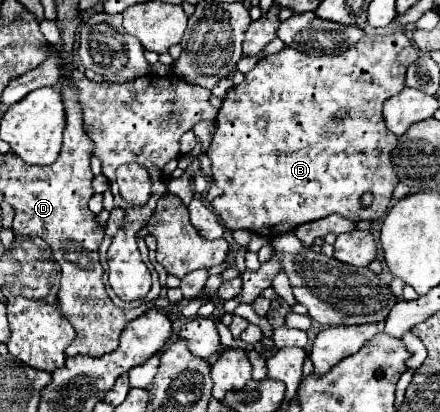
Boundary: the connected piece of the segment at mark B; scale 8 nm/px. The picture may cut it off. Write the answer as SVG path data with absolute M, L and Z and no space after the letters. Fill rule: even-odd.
M394 33L394 35L368 35L364 37L362 41L358 41L358 45L350 47L346 53L338 55L338 57L310 57L310 55L304 55L304 53L298 53L296 49L290 49L290 47L284 47L280 53L274 53L274 55L268 55L264 59L260 59L254 69L250 69L246 73L246 79L232 87L228 91L228 95L224 97L222 101L222 107L216 115L216 121L214 121L214 133L212 133L212 141L206 149L210 161L212 161L212 179L216 181L216 185L222 189L220 197L212 201L212 209L214 213L224 221L224 225L232 231L236 229L248 229L256 235L264 235L264 237L276 237L276 235L282 235L286 231L292 231L296 229L298 225L302 223L308 223L308 221L316 221L316 219L322 219L322 217L328 217L332 213L338 213L346 219L352 219L352 221L360 221L360 219L366 219L366 221L378 221L380 217L384 217L392 205L392 191L394 187L398 185L398 177L390 165L390 151L394 149L396 145L396 135L392 135L388 131L388 127L384 125L384 119L382 119L382 103L400 93L402 87L404 87L404 75L406 75L406 67L410 63L414 63L418 57L418 49L414 47L412 39L406 35L406 33ZM370 191L374 201L368 205L368 207L362 207L362 195Z

